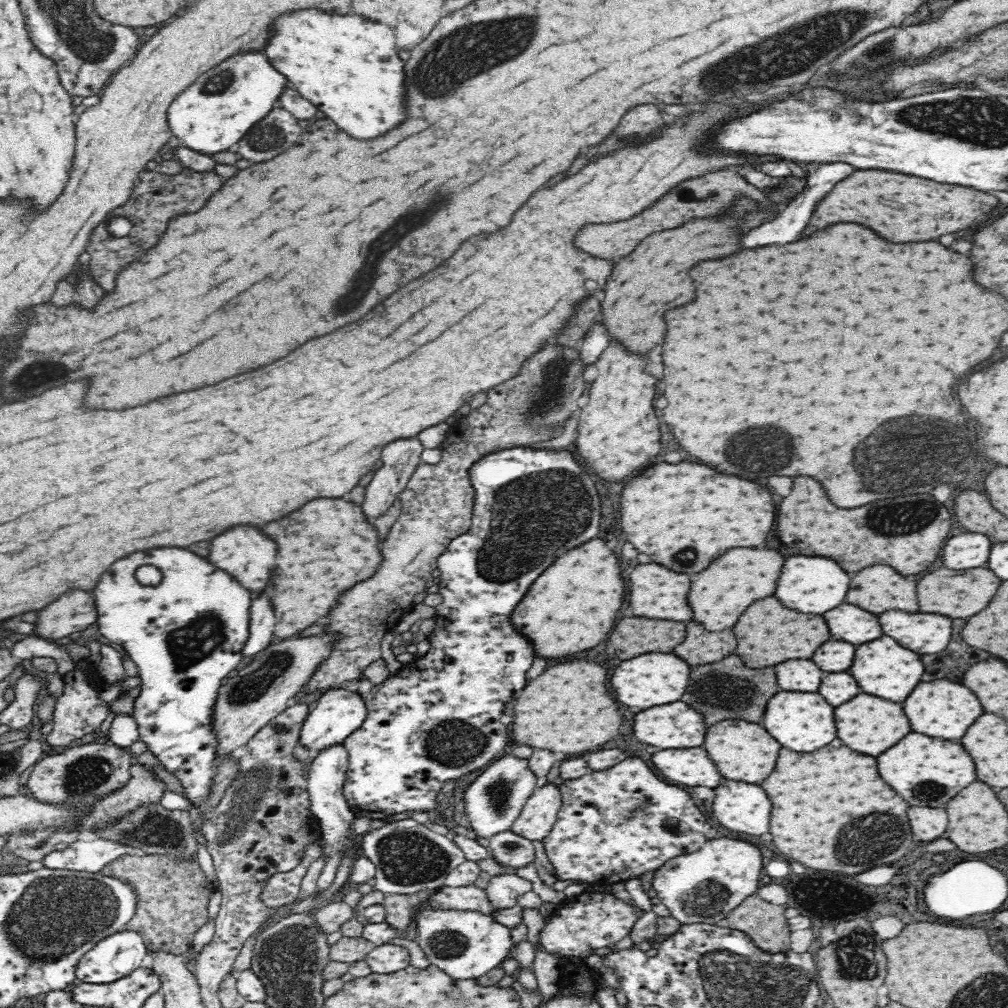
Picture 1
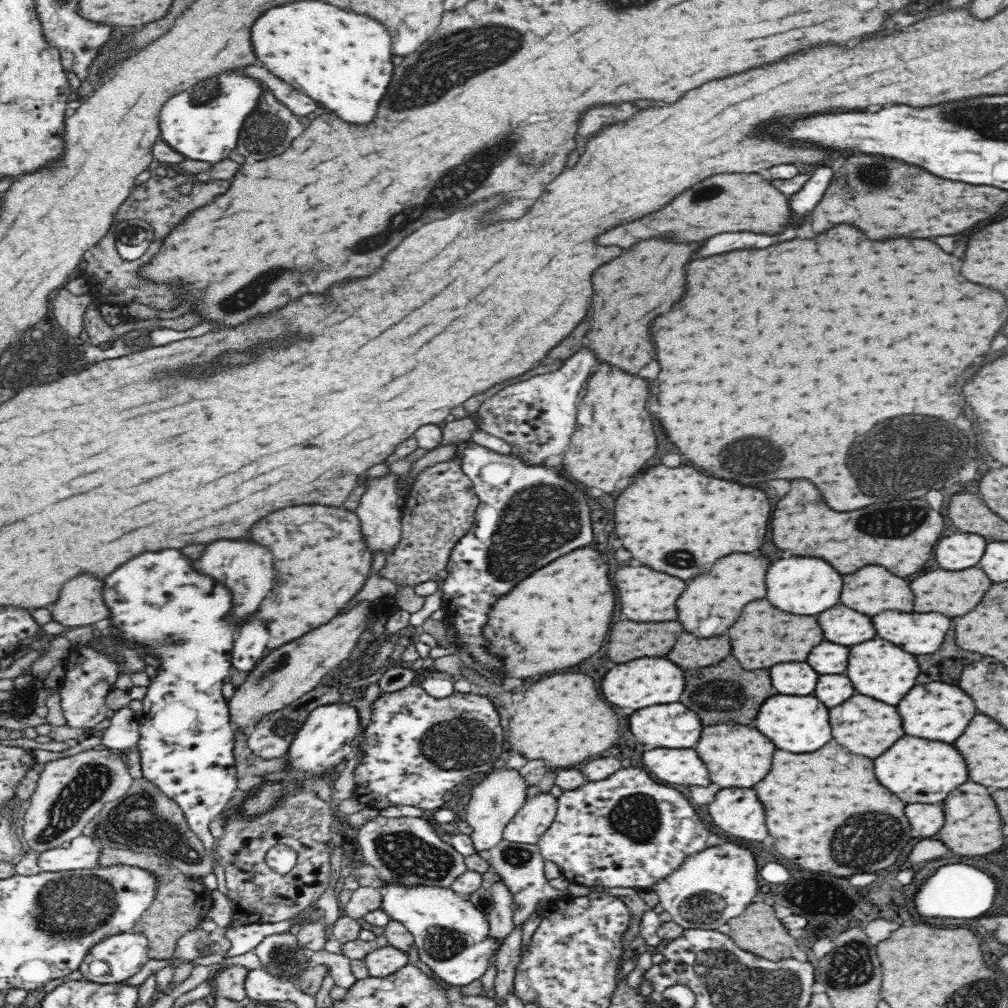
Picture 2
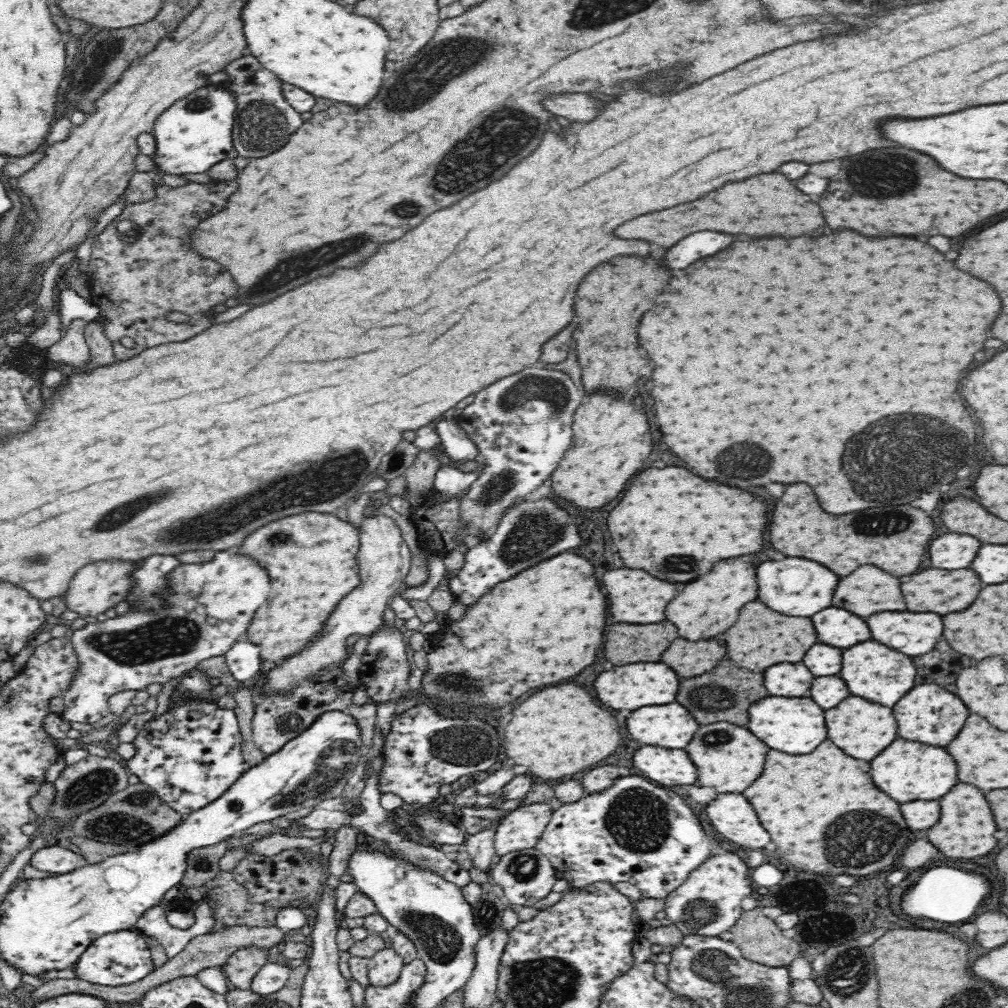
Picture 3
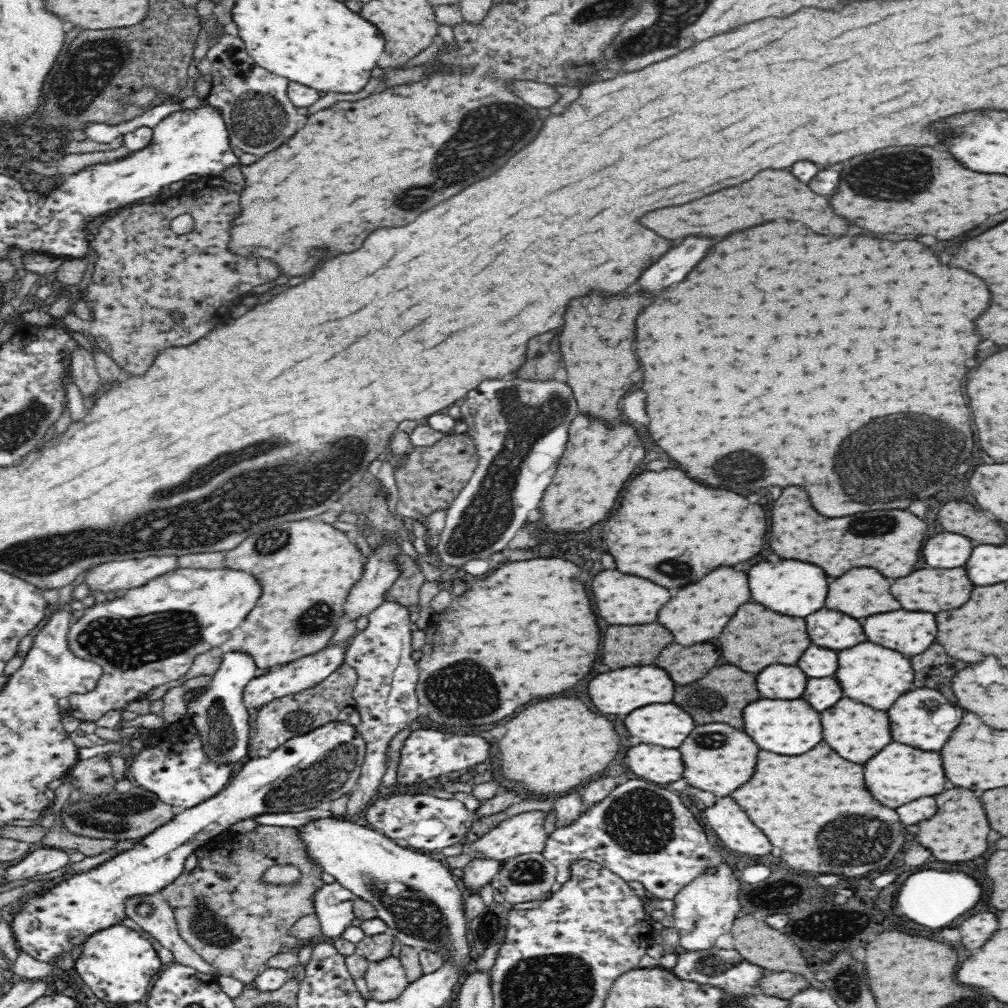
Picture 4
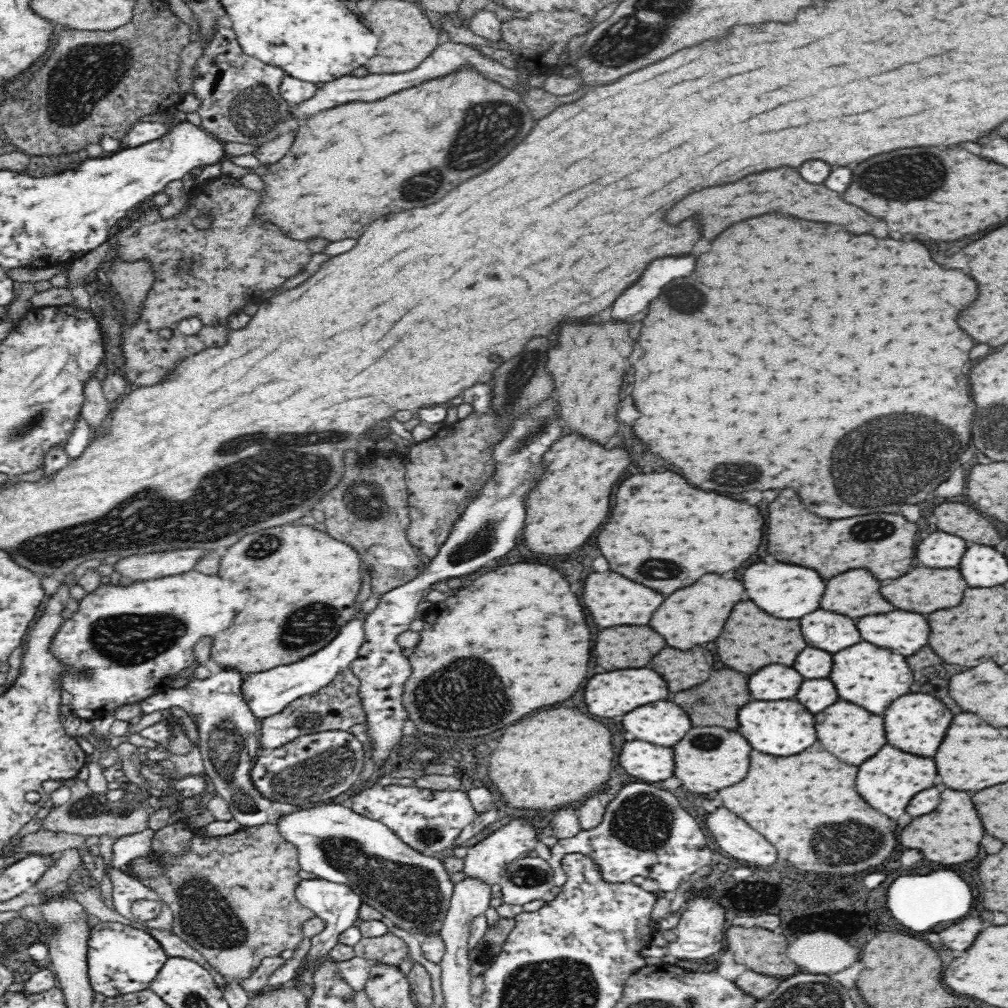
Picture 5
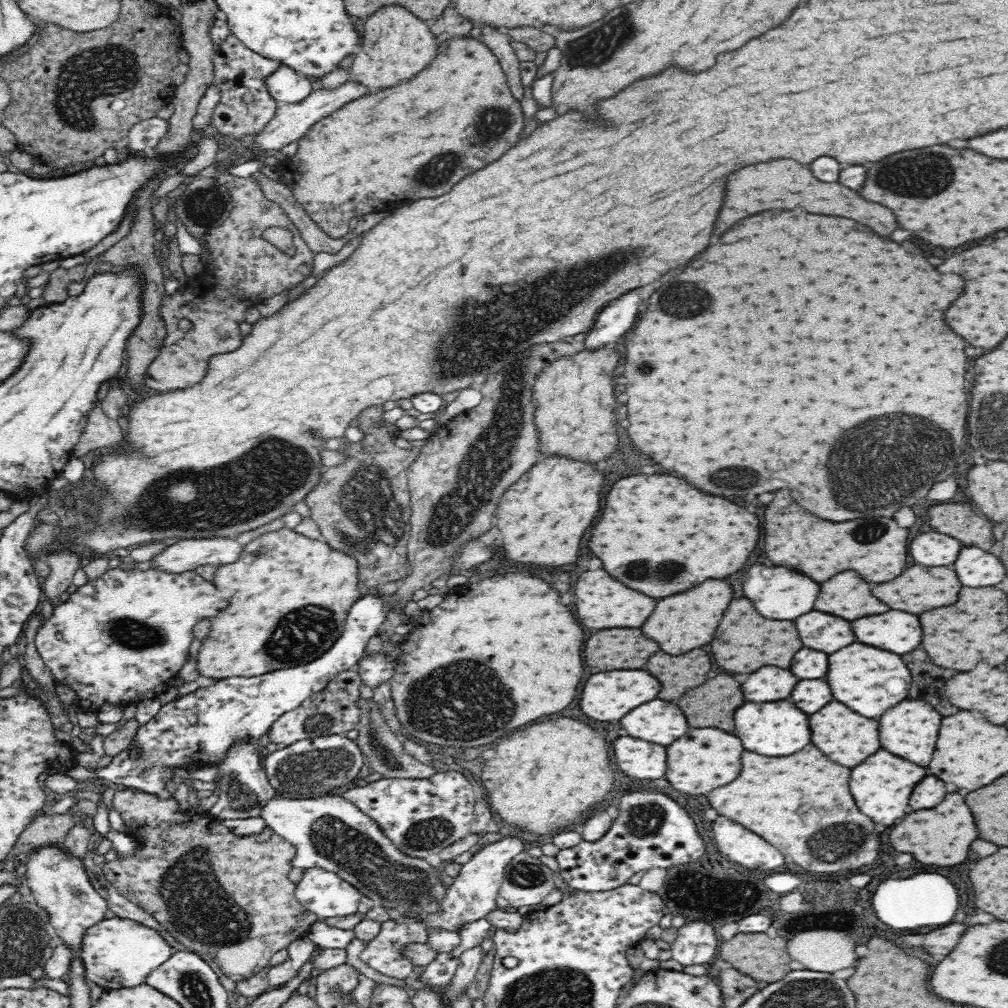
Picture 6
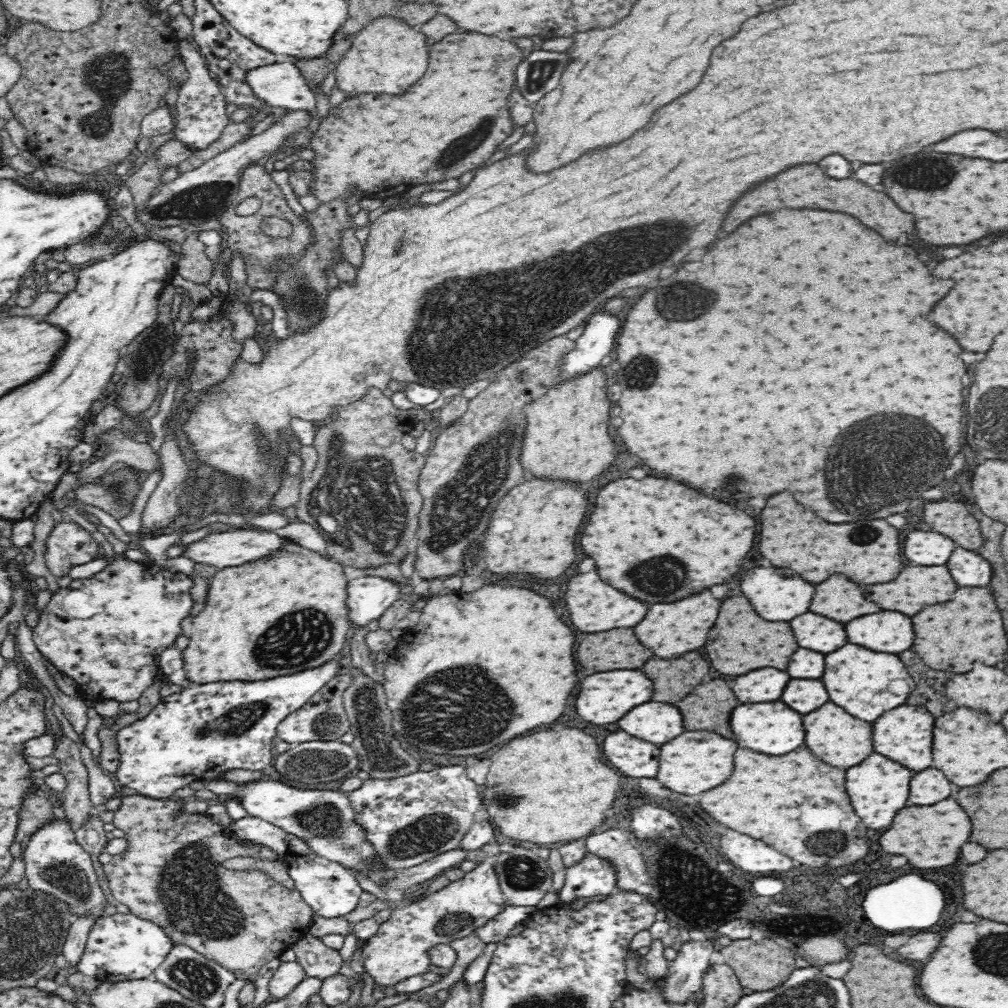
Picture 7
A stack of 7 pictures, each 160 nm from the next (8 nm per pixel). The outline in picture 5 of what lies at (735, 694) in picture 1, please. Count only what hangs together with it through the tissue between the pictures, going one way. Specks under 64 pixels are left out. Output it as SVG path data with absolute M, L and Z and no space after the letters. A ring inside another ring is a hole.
M724 668L724 670L718 670L714 672L704 684L696 686L696 688L690 688L690 690L684 690L684 692L678 692L678 694L672 694L672 700L676 704L680 704L688 714L690 718L702 718L702 722L706 720L708 724L706 726L728 726L728 730L738 730L738 710L748 702L750 694L748 694L748 678L742 674L742 672L736 672L736 670L730 670L730 668ZM722 694L726 696L734 696L738 694L738 706L736 704L726 704L726 700L722 698Z

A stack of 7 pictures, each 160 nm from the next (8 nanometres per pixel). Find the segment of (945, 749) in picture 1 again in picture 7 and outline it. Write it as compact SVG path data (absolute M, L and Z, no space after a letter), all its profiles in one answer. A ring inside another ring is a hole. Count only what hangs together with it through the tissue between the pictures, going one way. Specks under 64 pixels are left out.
M870 754L870 758L846 772L846 790L850 794L852 806L868 828L880 830L892 824L894 814L898 814L898 810L902 810L908 802L910 778L912 772L906 770L906 766L890 758L882 758L882 754Z

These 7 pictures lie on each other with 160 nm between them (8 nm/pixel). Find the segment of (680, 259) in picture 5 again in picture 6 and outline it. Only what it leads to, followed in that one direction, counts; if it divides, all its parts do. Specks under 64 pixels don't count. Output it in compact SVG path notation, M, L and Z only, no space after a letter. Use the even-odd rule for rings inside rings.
M630 290L622 298L604 307L596 318L596 324L590 328L582 348L598 348L618 342L626 330L634 326L640 314L640 304L642 298L638 290Z

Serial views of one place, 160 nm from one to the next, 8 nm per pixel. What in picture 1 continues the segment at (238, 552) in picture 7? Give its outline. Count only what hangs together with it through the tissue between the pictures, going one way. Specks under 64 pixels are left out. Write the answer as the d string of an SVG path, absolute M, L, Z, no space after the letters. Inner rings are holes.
M74 590L38 612L38 620L33 623L34 628L29 636L55 641L69 634L83 632L97 618L98 611L92 594Z

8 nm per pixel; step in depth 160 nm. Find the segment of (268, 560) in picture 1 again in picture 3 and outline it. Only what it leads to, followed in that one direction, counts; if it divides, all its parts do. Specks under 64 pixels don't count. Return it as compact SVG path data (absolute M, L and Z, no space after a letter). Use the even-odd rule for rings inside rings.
M228 550L218 552L212 562L204 564L182 564L170 574L170 590L163 596L173 604L159 613L142 613L129 610L128 614L117 617L110 614L104 622L88 623L86 627L74 631L71 643L78 659L78 668L74 670L70 686L64 690L62 719L70 724L92 724L110 714L108 698L122 690L141 690L144 686L177 680L184 672L197 666L199 662L226 654L227 650L238 641L240 634L246 632L248 624L254 618L254 612L270 594L270 576L266 568L254 558L242 554L230 554Z

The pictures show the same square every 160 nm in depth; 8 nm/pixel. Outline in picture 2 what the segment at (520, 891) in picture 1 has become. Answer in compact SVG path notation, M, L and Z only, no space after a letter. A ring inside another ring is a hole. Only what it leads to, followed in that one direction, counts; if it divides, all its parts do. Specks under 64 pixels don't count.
M502 880L494 882L488 890L493 902L492 908L486 914L489 922L489 935L503 942L514 928L514 923L512 923L515 911L512 909L514 895L510 892L510 887Z

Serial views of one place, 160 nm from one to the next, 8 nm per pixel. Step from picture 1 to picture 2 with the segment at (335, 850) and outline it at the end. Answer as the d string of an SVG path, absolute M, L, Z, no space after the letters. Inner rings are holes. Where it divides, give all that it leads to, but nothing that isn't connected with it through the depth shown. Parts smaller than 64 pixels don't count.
M314 900L310 906L306 906L302 912L298 912L296 916L281 920L280 922L270 922L262 924L251 924L250 926L226 927L220 932L225 938L231 942L231 947L223 953L223 956L238 956L250 952L252 948L258 946L266 936L270 934L278 934L289 930L291 925L302 918L308 917L316 908L317 900Z

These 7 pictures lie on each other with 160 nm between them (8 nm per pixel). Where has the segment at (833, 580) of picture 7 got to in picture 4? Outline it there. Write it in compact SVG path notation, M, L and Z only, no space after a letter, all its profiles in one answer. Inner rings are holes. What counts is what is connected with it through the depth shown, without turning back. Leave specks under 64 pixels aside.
M856 568L848 570L844 576L836 578L830 584L826 608L840 610L844 614L850 614L852 618L866 618L878 612L900 610L900 604L890 594L890 582L878 570Z

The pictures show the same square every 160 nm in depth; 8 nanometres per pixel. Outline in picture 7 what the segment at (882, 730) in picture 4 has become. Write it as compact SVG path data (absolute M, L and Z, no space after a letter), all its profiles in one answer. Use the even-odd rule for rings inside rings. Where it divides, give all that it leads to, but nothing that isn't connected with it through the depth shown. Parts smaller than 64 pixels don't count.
M832 702L820 706L818 710L804 716L804 728L806 728L806 746L824 762L832 766L850 768L862 762L862 758L868 758L874 752L874 744L868 742L872 734L872 726L868 722L862 722L850 714L846 714L840 706L834 706Z

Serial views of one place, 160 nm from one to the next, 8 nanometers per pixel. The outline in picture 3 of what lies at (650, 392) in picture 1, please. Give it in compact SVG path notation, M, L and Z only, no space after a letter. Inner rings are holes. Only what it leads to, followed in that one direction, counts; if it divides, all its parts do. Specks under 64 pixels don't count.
M593 391L592 394L586 394L582 398L582 406L576 410L572 428L574 428L572 438L574 450L565 453L558 470L552 474L552 490L576 508L600 508L610 500L614 500L626 488L626 482L644 468L644 460L652 452L652 432L646 422L644 404L640 398L632 398L630 402L626 402L624 398L618 398L614 394Z

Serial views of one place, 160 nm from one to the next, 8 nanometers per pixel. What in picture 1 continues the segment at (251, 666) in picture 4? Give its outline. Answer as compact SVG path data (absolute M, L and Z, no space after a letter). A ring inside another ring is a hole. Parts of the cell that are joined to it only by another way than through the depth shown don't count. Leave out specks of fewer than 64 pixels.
M258 594L252 598L250 606L249 637L243 646L243 654L249 661L257 652L264 650L266 646L275 641L274 637L274 612L272 612L272 600L266 594Z

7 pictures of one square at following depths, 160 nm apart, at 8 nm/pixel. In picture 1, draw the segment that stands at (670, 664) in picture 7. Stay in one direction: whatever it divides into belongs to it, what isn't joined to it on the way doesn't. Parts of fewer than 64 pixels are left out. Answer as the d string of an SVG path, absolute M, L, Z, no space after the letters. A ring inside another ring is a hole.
M690 622L686 626L686 640L674 650L690 666L718 662L736 650L736 634L710 634L702 624Z

